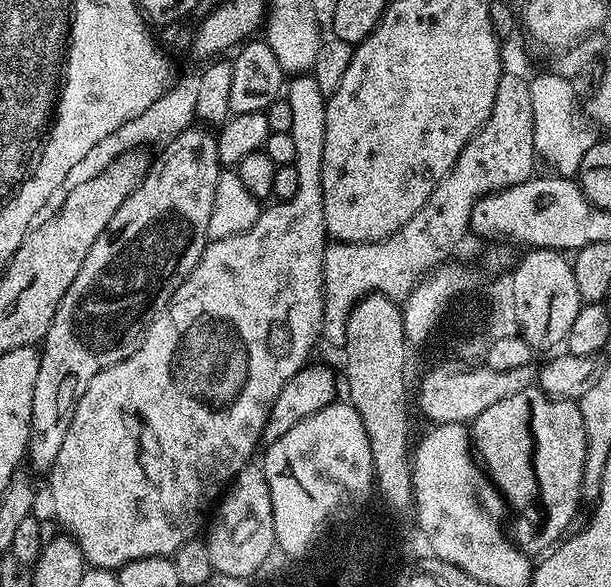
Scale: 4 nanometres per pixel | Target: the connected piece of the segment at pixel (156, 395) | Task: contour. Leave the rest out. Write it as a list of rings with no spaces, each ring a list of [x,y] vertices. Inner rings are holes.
[[[294,75],[289,78],[288,84],[284,89],[284,100],[288,103],[288,107],[292,107],[292,127],[290,134],[292,135],[292,144],[296,147],[296,159],[293,165],[296,167],[296,175],[300,179],[300,187],[296,187],[296,195],[292,195],[292,199],[287,201],[275,200],[274,205],[270,205],[259,212],[256,223],[252,223],[252,227],[248,227],[248,231],[237,233],[231,237],[225,237],[219,241],[210,241],[206,249],[202,252],[202,258],[198,261],[197,267],[190,272],[190,276],[176,290],[174,297],[170,300],[170,304],[166,306],[166,310],[150,325],[150,329],[146,332],[146,338],[140,343],[140,347],[136,351],[132,351],[132,355],[128,355],[128,359],[124,359],[120,363],[116,363],[107,369],[101,369],[99,373],[92,379],[92,383],[88,383],[88,387],[84,391],[84,395],[78,400],[76,411],[72,415],[72,423],[68,427],[68,435],[64,435],[64,444],[60,447],[60,455],[56,455],[56,459],[52,463],[52,467],[48,470],[50,477],[50,501],[54,504],[53,516],[56,518],[57,524],[74,540],[80,547],[80,551],[84,555],[87,566],[95,569],[109,569],[117,571],[122,566],[132,563],[136,559],[144,559],[145,557],[170,557],[174,554],[181,545],[195,540],[198,528],[207,520],[208,514],[211,512],[212,506],[219,500],[220,494],[230,485],[240,470],[249,464],[254,457],[254,448],[260,445],[262,441],[262,432],[264,431],[264,423],[268,423],[268,415],[272,411],[272,407],[276,403],[276,399],[280,395],[280,391],[284,391],[284,387],[288,383],[288,379],[292,379],[292,375],[296,375],[296,371],[300,371],[303,365],[311,360],[310,352],[314,349],[314,344],[319,344],[320,334],[322,331],[322,316],[324,315],[324,295],[322,294],[322,260],[326,254],[328,244],[328,234],[326,224],[324,223],[324,193],[322,191],[322,163],[324,161],[324,135],[326,134],[326,103],[328,98],[320,93],[319,84],[311,75]]]

